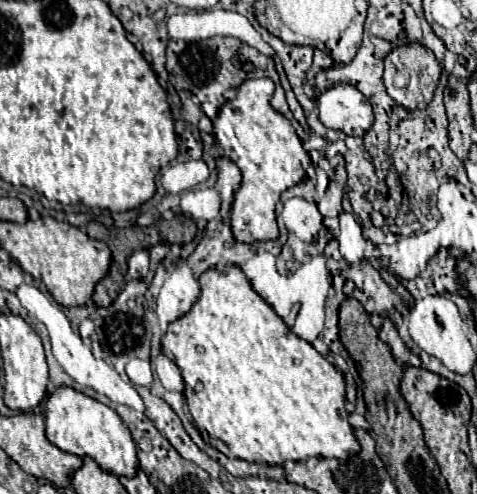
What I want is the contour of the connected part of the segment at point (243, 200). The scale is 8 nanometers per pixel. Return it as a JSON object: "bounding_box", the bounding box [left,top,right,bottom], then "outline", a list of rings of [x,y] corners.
{"bounding_box":[213,78,311,244],"outline":[[[267,78],[245,80],[237,88],[237,96],[225,102],[213,120],[213,136],[217,146],[223,150],[223,156],[233,160],[243,174],[241,186],[231,204],[231,232],[237,242],[251,244],[255,240],[275,240],[279,236],[275,202],[279,200],[281,192],[301,182],[305,168],[311,164],[311,158],[291,122],[271,108],[269,100],[273,90],[275,84],[271,84]]]}

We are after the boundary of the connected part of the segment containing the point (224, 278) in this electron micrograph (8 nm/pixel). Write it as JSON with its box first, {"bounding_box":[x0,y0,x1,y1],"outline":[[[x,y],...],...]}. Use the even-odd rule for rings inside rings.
{"bounding_box":[161,266,359,464],"outline":[[[221,266],[221,268],[209,268],[207,272],[203,272],[199,276],[199,284],[201,284],[201,296],[197,298],[197,302],[193,304],[193,308],[183,314],[181,318],[177,318],[175,322],[169,324],[165,336],[161,338],[161,346],[163,346],[163,354],[171,360],[175,360],[175,364],[179,366],[183,380],[185,380],[185,398],[187,398],[187,406],[189,412],[195,420],[197,430],[201,432],[203,440],[211,446],[215,446],[219,452],[223,452],[227,458],[241,458],[247,462],[263,462],[263,464],[283,464],[287,460],[307,460],[311,456],[317,458],[347,458],[351,454],[359,452],[359,444],[355,440],[353,428],[349,428],[347,422],[347,410],[345,410],[345,380],[343,374],[339,370],[335,370],[333,364],[329,364],[325,360],[325,356],[321,356],[309,342],[301,340],[299,336],[295,336],[285,322],[275,314],[275,310],[251,288],[247,276],[241,272],[241,268],[237,266]]]}

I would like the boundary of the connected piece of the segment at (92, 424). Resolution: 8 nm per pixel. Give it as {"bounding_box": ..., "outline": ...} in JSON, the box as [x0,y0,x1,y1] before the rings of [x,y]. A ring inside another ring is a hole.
{"bounding_box":[45,388,139,478],"outline":[[[57,388],[47,398],[47,410],[45,410],[45,426],[47,426],[47,440],[55,444],[59,450],[75,454],[79,458],[89,456],[93,458],[101,470],[115,474],[117,478],[135,478],[139,470],[139,458],[137,458],[137,444],[131,438],[129,428],[123,424],[119,414],[81,394],[73,388]]]}

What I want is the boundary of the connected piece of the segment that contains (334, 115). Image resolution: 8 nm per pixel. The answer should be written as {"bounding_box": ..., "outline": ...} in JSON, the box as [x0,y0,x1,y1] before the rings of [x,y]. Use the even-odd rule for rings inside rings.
{"bounding_box":[317,84,373,136],"outline":[[[333,84],[317,96],[319,120],[327,128],[341,130],[351,136],[363,136],[373,124],[369,100],[349,84]]]}

